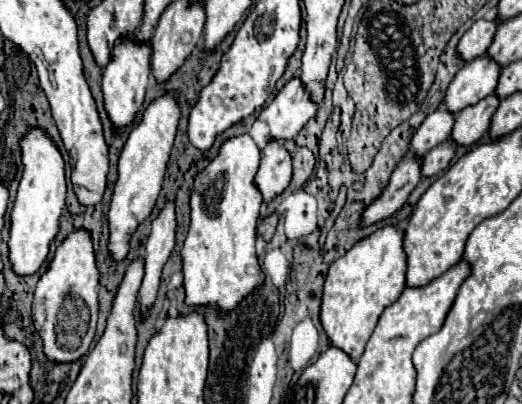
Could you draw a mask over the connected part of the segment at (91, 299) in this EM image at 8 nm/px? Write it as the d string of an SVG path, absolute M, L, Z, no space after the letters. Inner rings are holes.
M76 228L72 230L56 248L54 258L48 266L48 270L40 276L36 292L34 292L34 306L32 306L32 320L36 330L40 332L42 340L44 340L44 352L48 356L48 360L52 362L74 362L78 360L90 346L92 338L94 338L94 330L96 330L96 318L98 318L98 280L100 280L100 272L96 266L96 254L94 254L94 244L92 244L92 236L86 228ZM66 292L72 292L80 298L86 300L86 306L90 308L90 330L86 332L84 340L80 342L78 348L68 350L58 346L56 342L56 314L60 310L62 298Z

